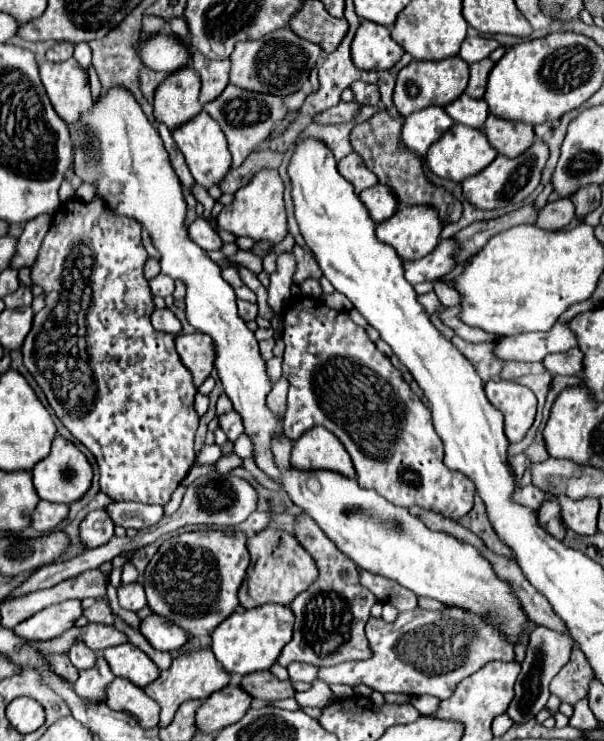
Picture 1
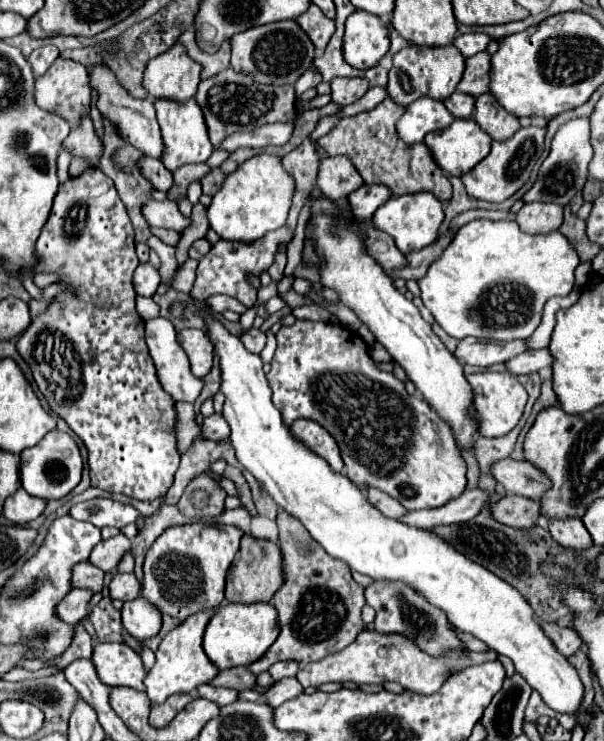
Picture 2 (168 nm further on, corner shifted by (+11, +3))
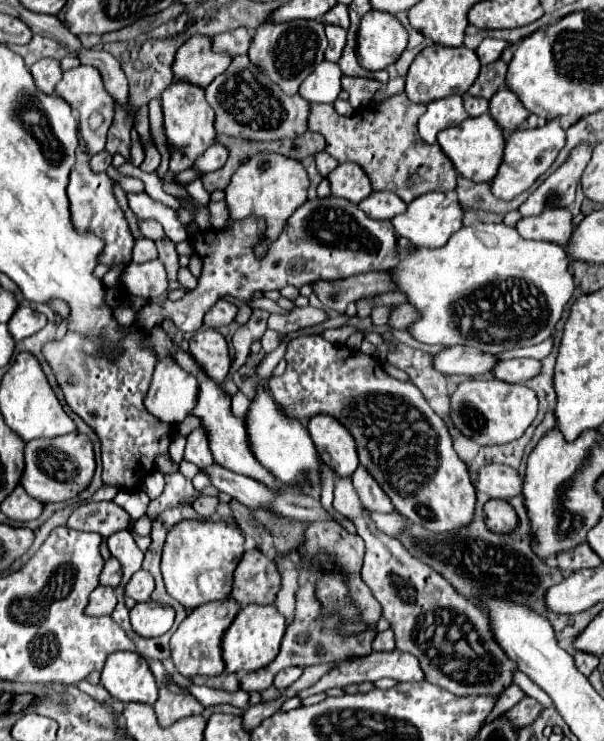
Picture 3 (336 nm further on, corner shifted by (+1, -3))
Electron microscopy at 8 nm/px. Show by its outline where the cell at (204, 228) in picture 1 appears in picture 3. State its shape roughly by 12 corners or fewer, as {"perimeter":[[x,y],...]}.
{"perimeter":[[145,192],[128,193],[139,219],[158,221],[174,243],[188,238],[175,211]]}

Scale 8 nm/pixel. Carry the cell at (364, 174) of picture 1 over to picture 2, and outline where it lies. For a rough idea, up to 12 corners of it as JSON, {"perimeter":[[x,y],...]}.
{"perimeter":[[348,157],[322,159],[318,189],[346,197],[364,181]]}

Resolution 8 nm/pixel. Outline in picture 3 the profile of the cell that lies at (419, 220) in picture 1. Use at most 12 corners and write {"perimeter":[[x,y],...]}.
{"perimeter":[[426,193],[394,217],[416,247],[442,247],[462,227],[464,209]]}

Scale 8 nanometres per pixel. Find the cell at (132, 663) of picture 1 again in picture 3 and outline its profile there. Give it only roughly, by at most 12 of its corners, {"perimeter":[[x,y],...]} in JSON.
{"perimeter":[[130,651],[106,659],[100,683],[114,699],[152,705],[158,685]]}

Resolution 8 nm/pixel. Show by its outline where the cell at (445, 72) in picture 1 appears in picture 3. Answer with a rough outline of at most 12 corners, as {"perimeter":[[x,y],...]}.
{"perimeter":[[432,45],[406,75],[424,105],[464,95],[478,77],[476,51]]}

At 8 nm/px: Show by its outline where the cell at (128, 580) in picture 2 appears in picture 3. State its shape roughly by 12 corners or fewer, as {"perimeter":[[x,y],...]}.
{"perimeter":[[136,571],[126,585],[134,601],[148,601],[154,591],[154,577]]}

